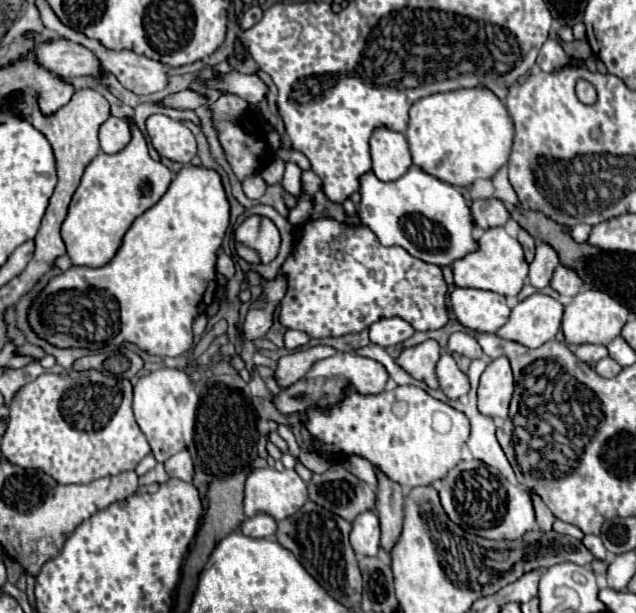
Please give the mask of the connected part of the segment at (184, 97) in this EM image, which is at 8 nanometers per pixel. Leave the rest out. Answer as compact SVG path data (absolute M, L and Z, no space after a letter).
M184 89L184 91L178 91L178 93L172 93L172 95L166 95L162 101L160 101L164 107L170 107L170 109L196 109L200 105L206 105L206 97L194 89Z

